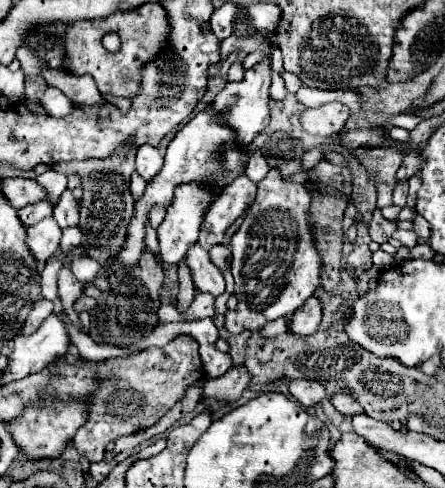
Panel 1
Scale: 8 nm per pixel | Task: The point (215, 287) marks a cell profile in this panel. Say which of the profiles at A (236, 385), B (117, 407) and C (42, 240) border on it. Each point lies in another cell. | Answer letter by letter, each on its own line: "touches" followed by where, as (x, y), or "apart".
A: apart
B: apart
C: apart

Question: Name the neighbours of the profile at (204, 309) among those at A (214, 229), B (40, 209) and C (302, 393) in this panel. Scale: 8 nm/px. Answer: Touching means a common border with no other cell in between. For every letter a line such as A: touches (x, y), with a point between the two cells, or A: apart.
A: apart
B: apart
C: apart

